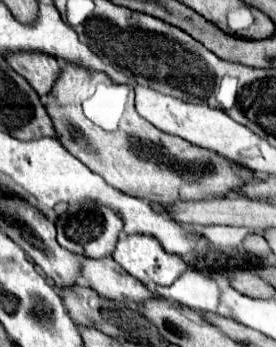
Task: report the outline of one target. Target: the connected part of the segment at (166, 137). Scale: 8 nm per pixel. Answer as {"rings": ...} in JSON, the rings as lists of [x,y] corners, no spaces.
{"rings":[[[65,62],[43,104],[53,120],[59,142],[113,188],[147,202],[173,206],[175,202],[199,202],[227,196],[229,192],[247,184],[247,180],[255,178],[255,172],[239,166],[237,162],[231,162],[213,150],[189,144],[179,136],[159,132],[151,124],[147,126],[149,130],[145,130],[145,124],[133,128],[133,144],[125,130],[107,132],[93,124],[83,114],[81,104],[85,98],[89,98],[89,92],[95,90],[97,82],[111,84],[109,76],[103,72],[91,72],[79,64]]]}

